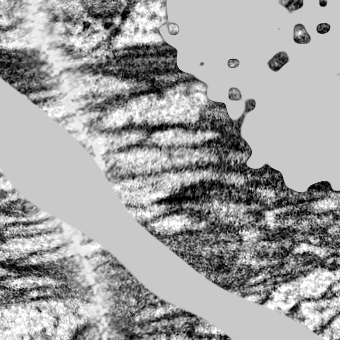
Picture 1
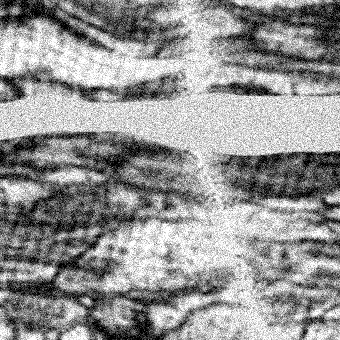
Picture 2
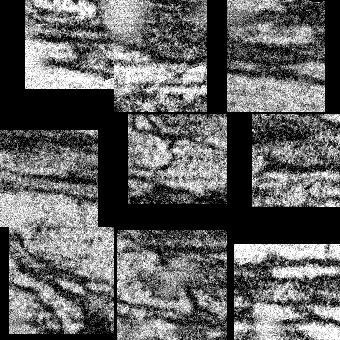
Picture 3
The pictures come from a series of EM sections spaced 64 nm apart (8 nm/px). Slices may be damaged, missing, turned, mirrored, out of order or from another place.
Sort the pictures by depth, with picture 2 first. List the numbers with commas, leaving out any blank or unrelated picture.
2, 3, 1

